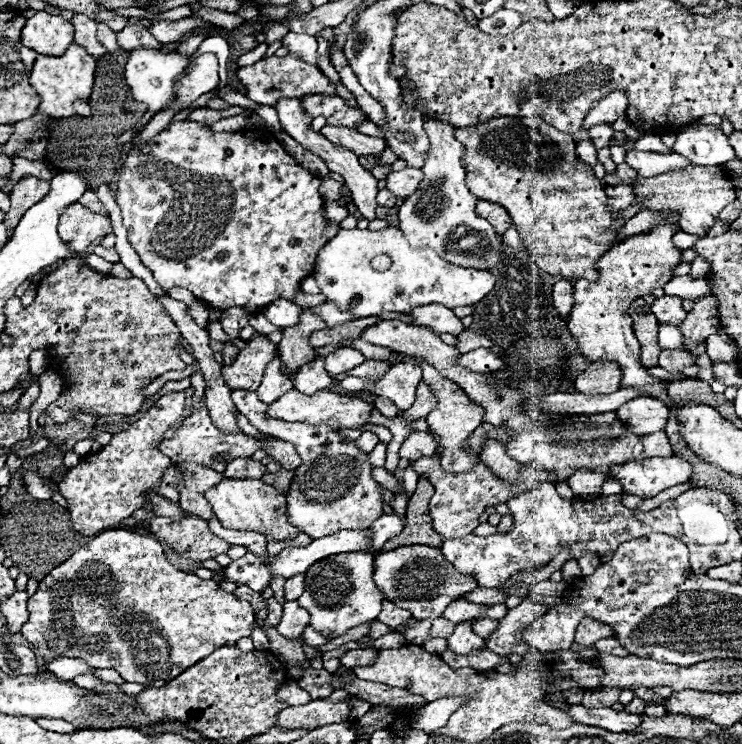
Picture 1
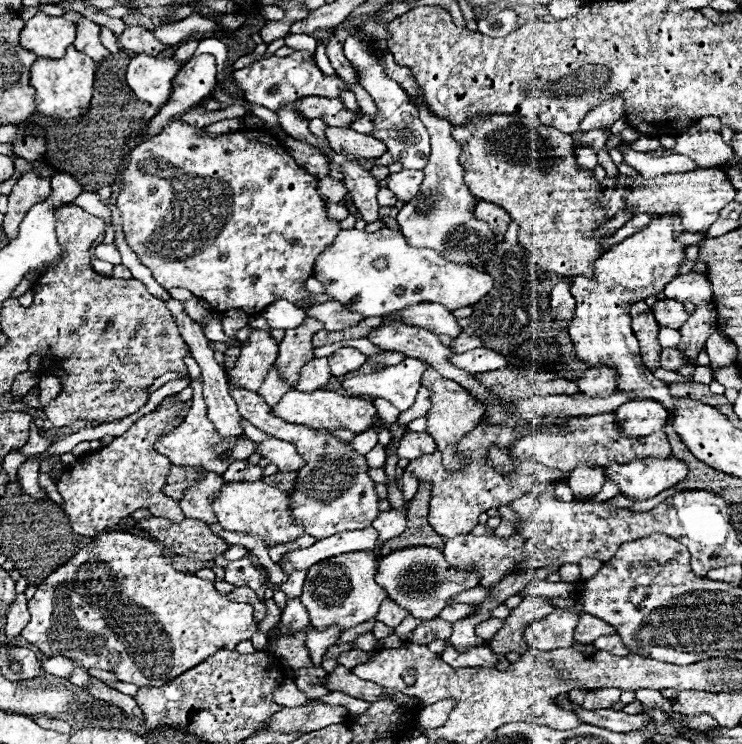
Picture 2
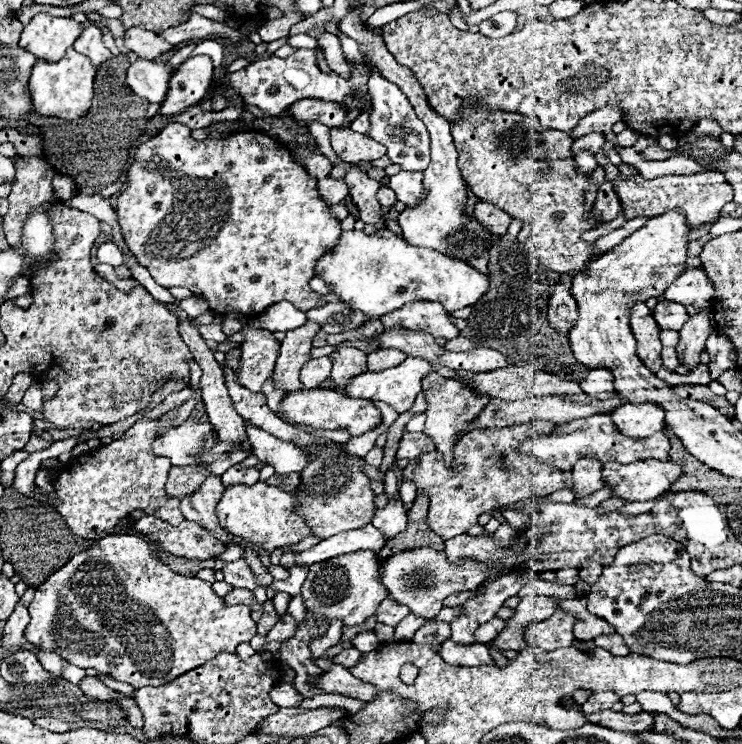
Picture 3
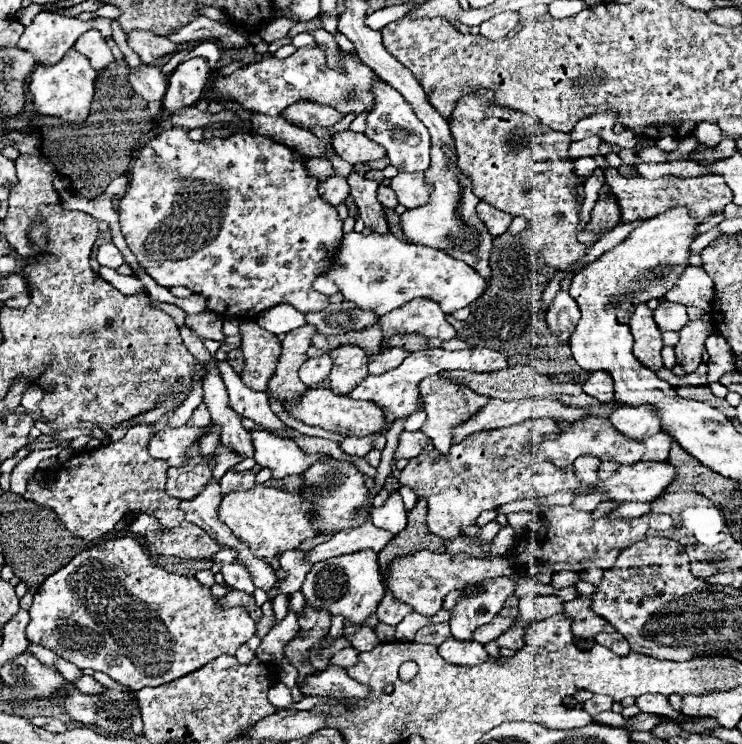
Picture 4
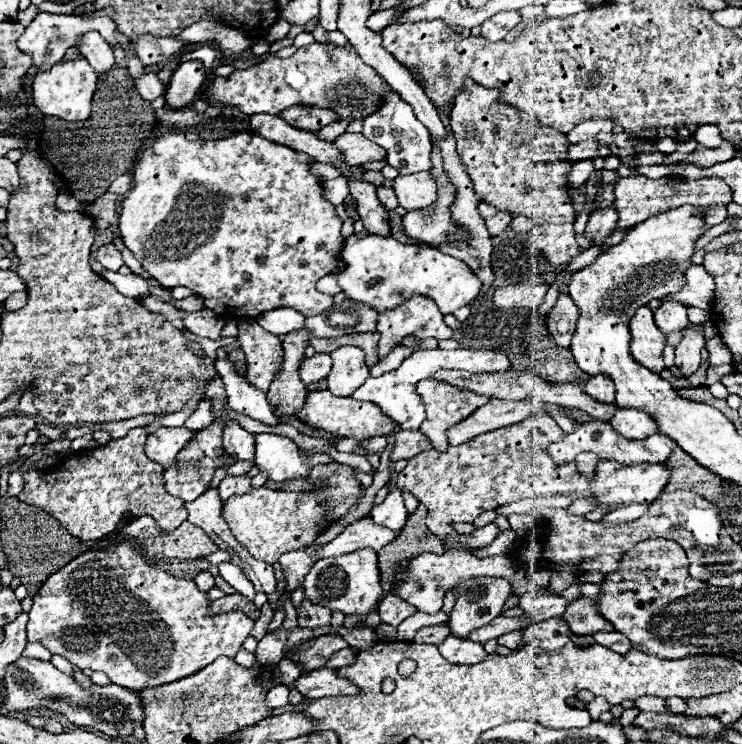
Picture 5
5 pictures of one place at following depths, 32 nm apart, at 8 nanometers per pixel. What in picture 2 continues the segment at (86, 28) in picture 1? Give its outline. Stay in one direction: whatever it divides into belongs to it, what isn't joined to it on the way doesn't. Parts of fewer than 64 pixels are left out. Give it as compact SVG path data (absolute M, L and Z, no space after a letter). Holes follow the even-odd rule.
M82 18L76 22L78 24L78 36L74 40L74 46L80 52L86 52L86 56L90 56L96 64L102 62L106 56L110 56L110 52L100 44L100 26Z

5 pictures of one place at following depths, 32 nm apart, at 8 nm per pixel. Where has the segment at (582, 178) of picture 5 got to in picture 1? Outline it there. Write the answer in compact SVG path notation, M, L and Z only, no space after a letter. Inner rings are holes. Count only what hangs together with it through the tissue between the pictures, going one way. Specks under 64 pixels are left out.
M580 130L576 134L576 138L580 138L580 142L576 144L576 152L578 152L578 158L586 164L586 166L594 166L598 160L596 160L596 148L594 144L590 144L586 138L588 138L588 130Z

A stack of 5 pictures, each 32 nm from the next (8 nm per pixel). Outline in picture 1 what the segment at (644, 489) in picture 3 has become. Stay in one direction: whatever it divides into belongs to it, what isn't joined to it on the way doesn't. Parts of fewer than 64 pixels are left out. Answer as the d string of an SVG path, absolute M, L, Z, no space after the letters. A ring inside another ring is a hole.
M678 456L646 458L642 462L634 460L622 466L614 464L614 468L610 468L610 478L622 484L622 492L644 500L660 494L662 490L684 484L690 474L692 466Z

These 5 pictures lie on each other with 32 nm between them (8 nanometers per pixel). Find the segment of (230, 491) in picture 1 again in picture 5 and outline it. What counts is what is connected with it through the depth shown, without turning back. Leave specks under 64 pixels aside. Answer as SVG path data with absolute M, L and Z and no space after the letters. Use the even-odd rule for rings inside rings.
M264 486L254 488L244 496L228 498L222 512L236 540L246 546L252 556L266 560L266 564L276 564L282 554L310 546L320 534L326 532L324 526L328 522L324 492L280 492Z

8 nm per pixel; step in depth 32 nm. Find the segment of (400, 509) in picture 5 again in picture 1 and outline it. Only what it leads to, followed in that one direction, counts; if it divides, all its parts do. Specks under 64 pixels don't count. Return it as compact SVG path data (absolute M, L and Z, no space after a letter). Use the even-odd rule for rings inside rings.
M390 512L390 514L382 514L378 520L374 520L374 524L370 526L372 532L374 532L374 540L372 540L372 546L368 548L368 552L376 552L382 548L382 544L394 536L398 536L398 532L402 532L402 528L406 526L406 522L396 514L396 512Z

